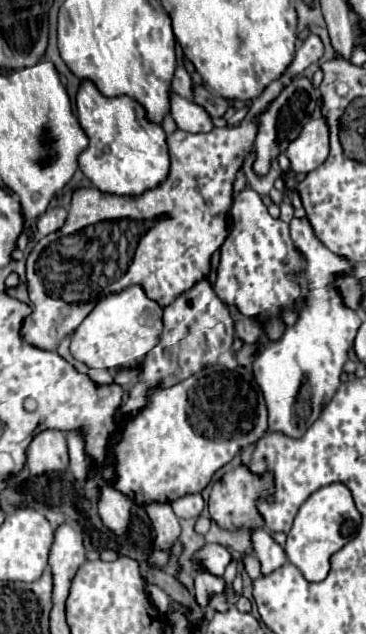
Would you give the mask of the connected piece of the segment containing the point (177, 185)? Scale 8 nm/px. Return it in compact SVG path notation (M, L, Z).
M308 35L302 47L296 51L292 63L284 75L272 81L250 105L246 117L238 125L214 127L208 133L186 133L176 129L166 137L170 153L170 173L154 189L142 195L108 195L96 187L80 187L72 195L66 223L62 229L42 237L28 255L26 261L26 283L32 301L32 313L22 321L22 339L38 349L56 351L60 341L76 331L84 317L94 309L94 305L108 293L118 293L130 285L140 285L144 293L156 301L160 307L170 305L176 297L192 289L198 281L210 275L210 259L228 237L228 213L232 207L232 183L238 169L244 163L246 151L252 149L258 117L268 109L268 105L280 95L280 91L308 65L316 63L324 53L318 35Z

